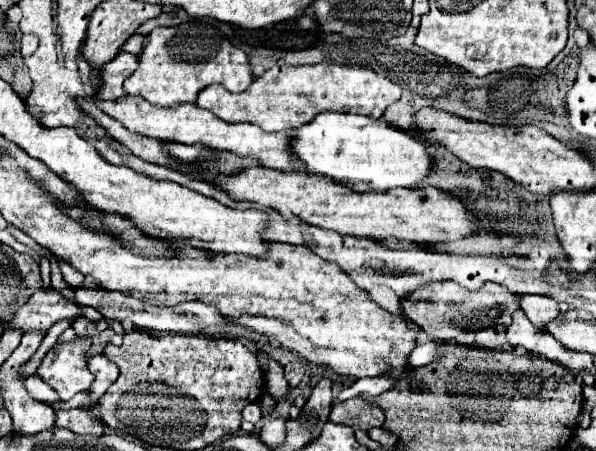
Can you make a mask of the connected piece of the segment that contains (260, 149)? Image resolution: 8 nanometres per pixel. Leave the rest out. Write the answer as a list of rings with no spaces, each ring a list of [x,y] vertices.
[[[93,92],[93,96],[95,96],[93,100],[97,102],[97,106],[105,114],[119,120],[131,132],[137,132],[143,136],[153,136],[159,140],[173,138],[175,142],[183,142],[183,144],[203,142],[215,150],[229,150],[237,156],[253,156],[265,168],[299,170],[299,166],[295,166],[295,162],[291,162],[291,156],[287,154],[287,132],[267,134],[259,126],[253,126],[253,124],[227,124],[227,122],[219,120],[215,114],[211,114],[199,106],[177,106],[177,108],[167,110],[167,108],[157,108],[157,106],[149,104],[145,98],[139,98],[139,96],[125,96],[121,100],[113,100],[113,102],[99,100],[95,92]]]

